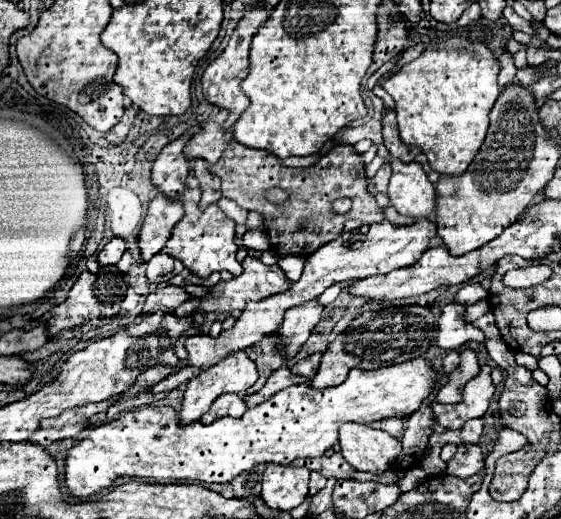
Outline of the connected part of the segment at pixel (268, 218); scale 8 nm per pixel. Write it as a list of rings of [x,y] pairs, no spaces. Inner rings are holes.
[[[232,139],[222,159],[212,165],[210,171],[222,179],[224,197],[236,201],[242,209],[264,215],[264,227],[270,235],[272,249],[278,255],[310,255],[318,247],[334,241],[348,219],[358,219],[362,223],[380,223],[384,219],[382,209],[366,191],[368,183],[364,175],[364,163],[355,152],[351,145],[336,145],[312,167],[284,167],[282,161],[272,153],[244,147]],[[272,187],[284,189],[288,193],[288,201],[280,205],[268,201],[266,193]],[[340,197],[352,199],[352,209],[344,215],[336,215],[332,211],[332,203]]]

